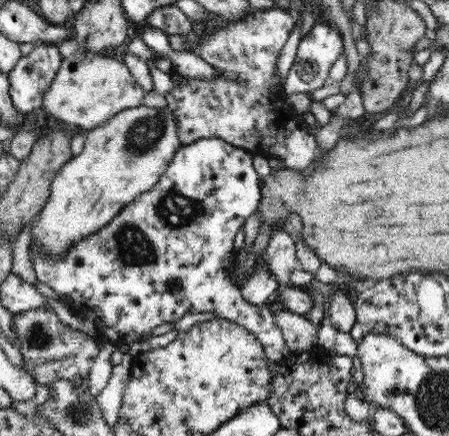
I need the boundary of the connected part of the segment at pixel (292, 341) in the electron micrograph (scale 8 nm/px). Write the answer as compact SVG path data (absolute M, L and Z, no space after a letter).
M277 303L270 306L276 325L284 335L290 355L306 352L318 343L317 327L306 317L289 311Z

